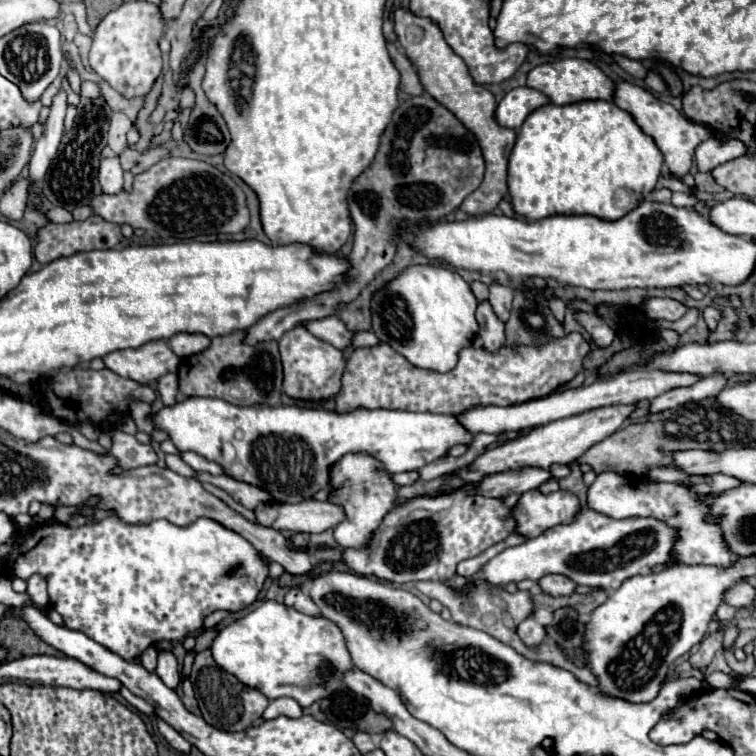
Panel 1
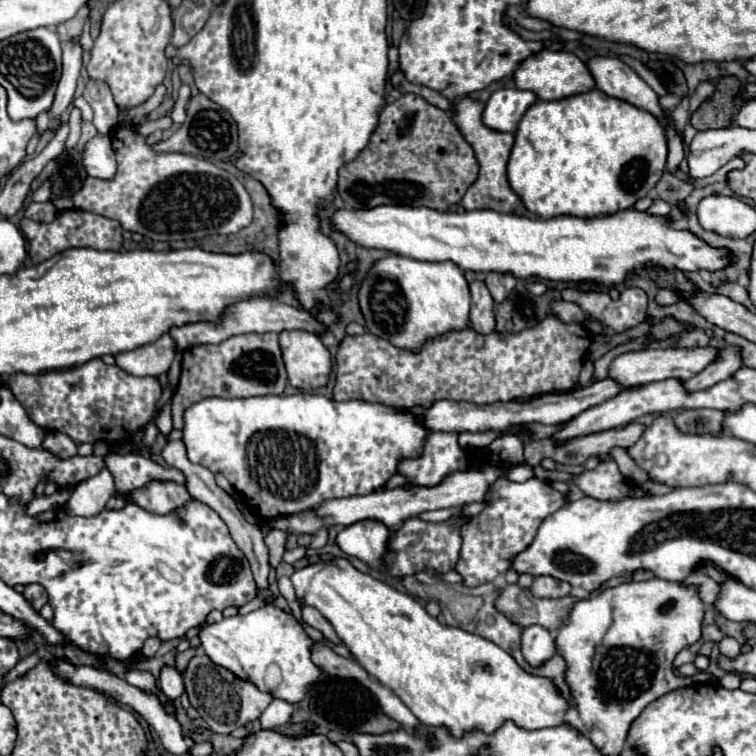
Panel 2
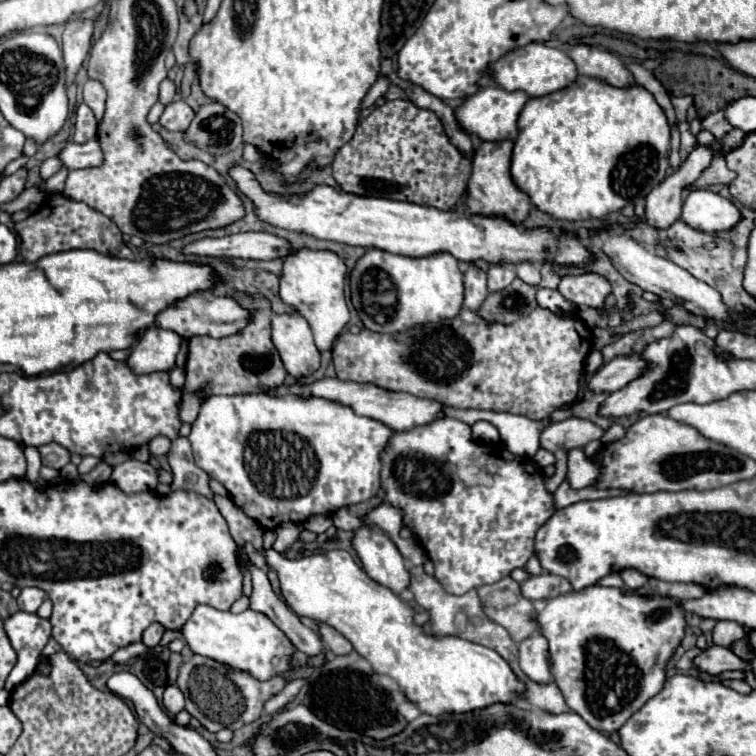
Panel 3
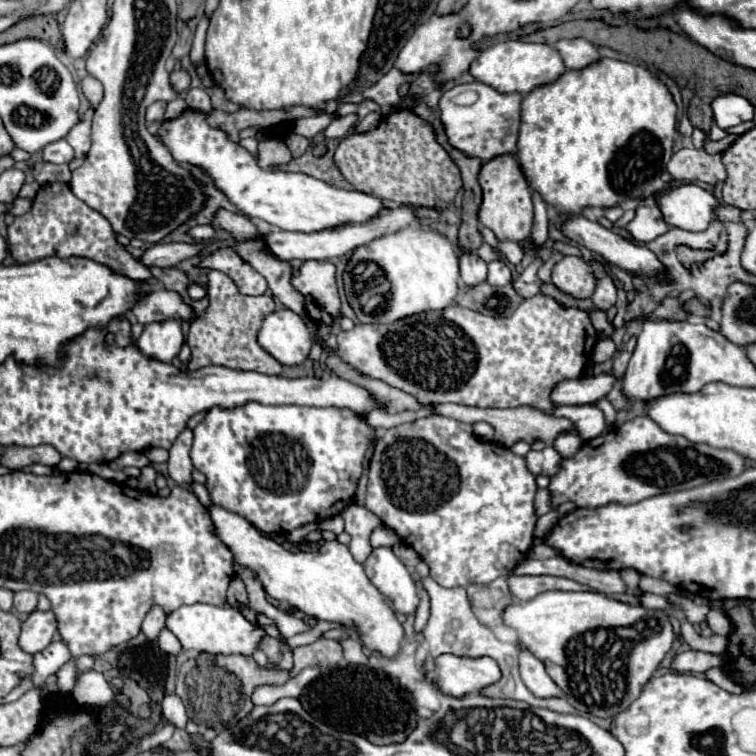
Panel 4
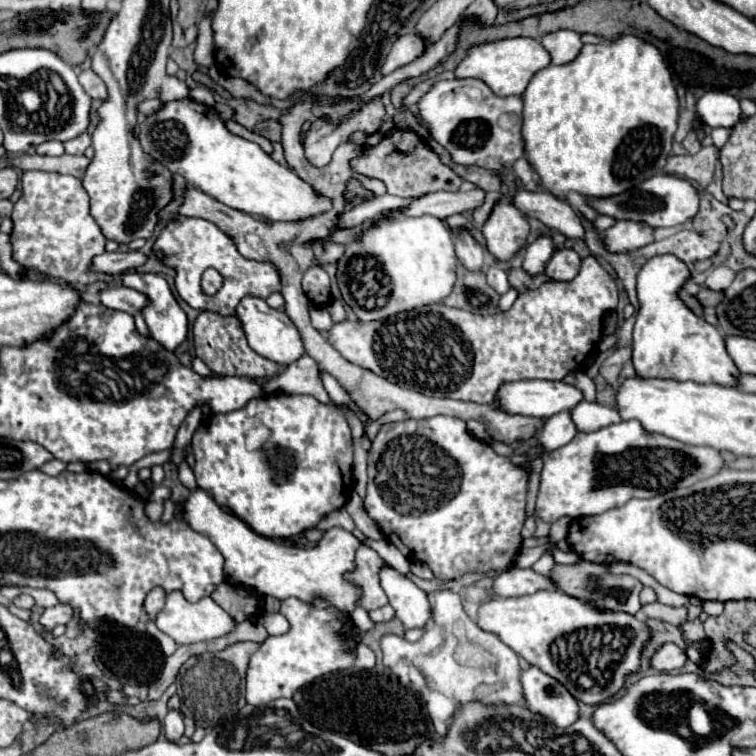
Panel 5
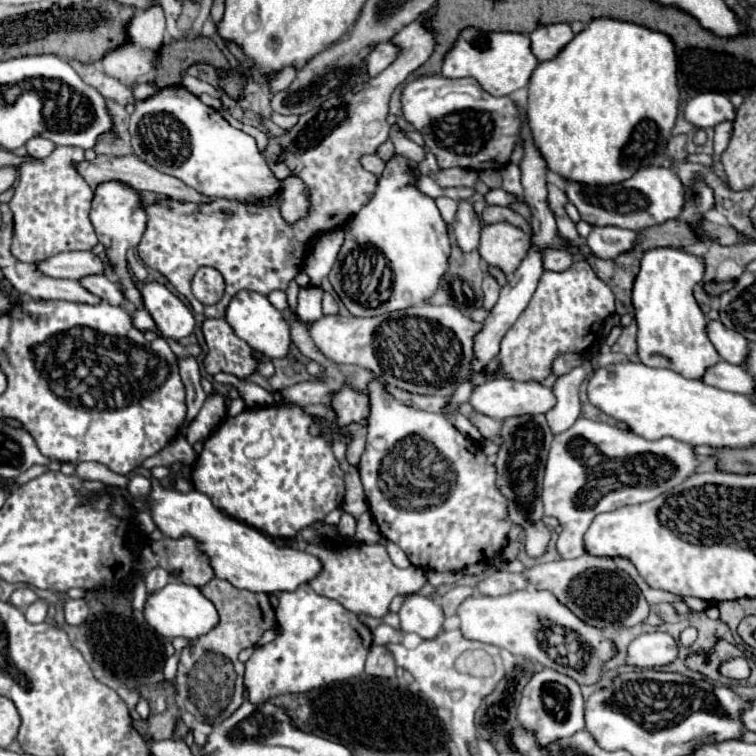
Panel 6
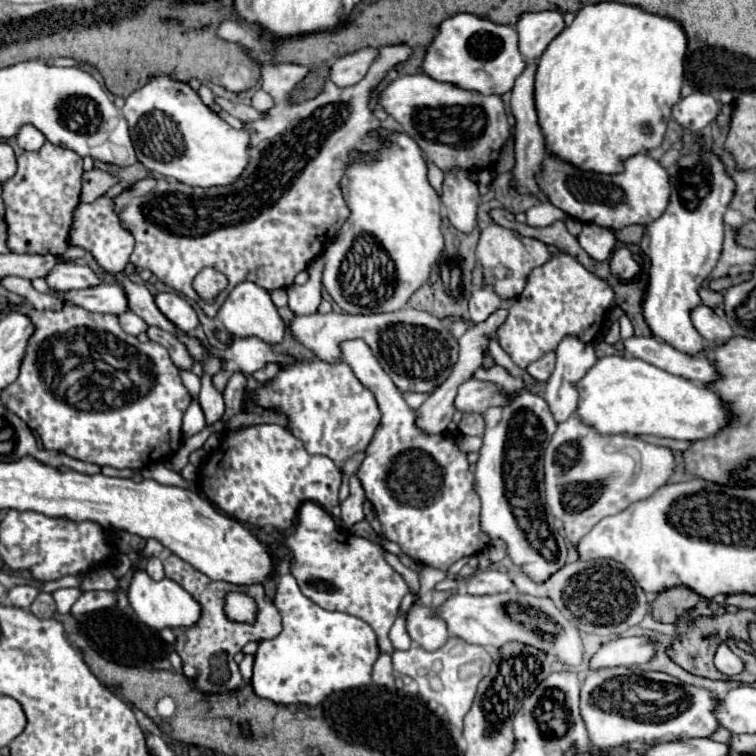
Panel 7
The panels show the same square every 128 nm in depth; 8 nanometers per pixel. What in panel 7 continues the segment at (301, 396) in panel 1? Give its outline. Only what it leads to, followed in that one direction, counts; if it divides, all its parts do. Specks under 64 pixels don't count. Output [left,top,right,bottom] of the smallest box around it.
[218,282,286,344]

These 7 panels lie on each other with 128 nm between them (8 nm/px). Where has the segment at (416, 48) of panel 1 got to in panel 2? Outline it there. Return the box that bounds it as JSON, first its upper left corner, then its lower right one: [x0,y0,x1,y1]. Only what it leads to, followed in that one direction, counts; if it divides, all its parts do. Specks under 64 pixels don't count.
[452,98,520,212]

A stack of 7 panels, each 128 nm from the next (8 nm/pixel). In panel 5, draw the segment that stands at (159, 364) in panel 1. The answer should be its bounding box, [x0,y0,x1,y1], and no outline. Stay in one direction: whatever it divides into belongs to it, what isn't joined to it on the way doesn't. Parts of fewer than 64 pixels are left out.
[12,170,188,352]

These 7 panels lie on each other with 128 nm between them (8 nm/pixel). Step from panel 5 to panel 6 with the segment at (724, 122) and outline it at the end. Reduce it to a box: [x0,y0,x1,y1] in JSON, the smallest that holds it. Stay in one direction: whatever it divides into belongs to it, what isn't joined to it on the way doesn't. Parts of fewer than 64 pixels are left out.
[684,92,734,128]

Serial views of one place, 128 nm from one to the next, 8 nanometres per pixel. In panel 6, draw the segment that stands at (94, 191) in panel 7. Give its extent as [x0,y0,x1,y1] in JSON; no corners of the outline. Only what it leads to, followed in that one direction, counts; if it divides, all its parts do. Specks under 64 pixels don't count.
[78,156,210,204]

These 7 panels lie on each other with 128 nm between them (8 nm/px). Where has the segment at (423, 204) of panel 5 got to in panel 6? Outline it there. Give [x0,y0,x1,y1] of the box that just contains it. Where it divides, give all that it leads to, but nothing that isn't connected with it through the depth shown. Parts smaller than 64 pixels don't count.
[486,188,516,206]

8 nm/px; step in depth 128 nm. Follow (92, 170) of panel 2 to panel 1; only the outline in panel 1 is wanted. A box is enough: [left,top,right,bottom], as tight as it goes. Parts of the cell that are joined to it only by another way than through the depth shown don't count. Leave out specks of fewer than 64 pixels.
[98,156,124,194]

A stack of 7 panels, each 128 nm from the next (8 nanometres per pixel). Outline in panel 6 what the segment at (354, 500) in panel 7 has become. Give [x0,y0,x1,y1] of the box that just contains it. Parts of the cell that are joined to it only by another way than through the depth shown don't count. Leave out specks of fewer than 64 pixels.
[338,510,356,536]

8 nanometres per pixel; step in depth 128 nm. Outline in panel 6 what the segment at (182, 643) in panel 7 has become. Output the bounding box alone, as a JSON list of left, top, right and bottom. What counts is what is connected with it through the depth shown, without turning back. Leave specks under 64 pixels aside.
[176,578,278,724]

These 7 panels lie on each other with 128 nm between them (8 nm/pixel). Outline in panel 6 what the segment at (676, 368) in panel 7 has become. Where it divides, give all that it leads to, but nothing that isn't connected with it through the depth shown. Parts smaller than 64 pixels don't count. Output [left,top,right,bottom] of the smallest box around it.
[702,360,754,394]

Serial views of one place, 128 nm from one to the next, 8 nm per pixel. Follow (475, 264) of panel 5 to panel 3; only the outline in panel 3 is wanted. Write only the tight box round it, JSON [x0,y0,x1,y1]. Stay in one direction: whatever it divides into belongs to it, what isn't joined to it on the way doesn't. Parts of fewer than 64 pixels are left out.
[464,264,488,310]

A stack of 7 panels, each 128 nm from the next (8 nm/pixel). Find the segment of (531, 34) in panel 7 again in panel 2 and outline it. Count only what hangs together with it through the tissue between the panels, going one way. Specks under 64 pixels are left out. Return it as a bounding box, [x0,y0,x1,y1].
[586,56,670,124]

